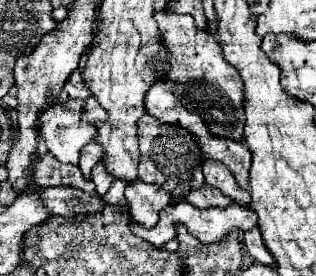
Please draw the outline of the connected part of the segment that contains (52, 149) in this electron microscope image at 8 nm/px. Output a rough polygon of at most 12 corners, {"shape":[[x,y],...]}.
{"shape":[[95,98],[67,100],[39,116],[51,156],[77,164],[107,114]]}

